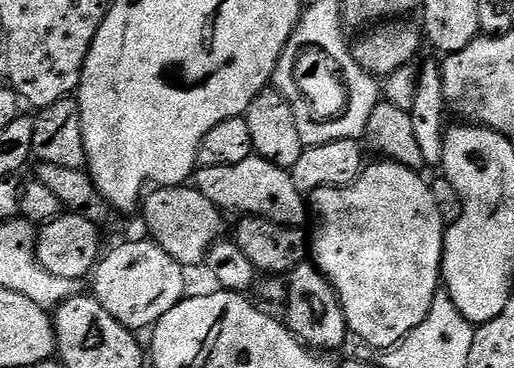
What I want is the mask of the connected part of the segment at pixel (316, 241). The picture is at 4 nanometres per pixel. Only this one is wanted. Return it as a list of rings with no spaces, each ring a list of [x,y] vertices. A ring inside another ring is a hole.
[[[379,159],[377,163],[367,163],[360,175],[351,184],[344,185],[343,188],[321,188],[309,193],[308,208],[312,213],[313,220],[315,216],[314,232],[312,228],[313,263],[317,264],[318,268],[330,279],[334,289],[338,291],[338,300],[346,315],[347,329],[353,335],[355,332],[362,339],[361,343],[363,345],[381,350],[383,348],[391,348],[393,344],[399,344],[409,332],[416,330],[416,326],[420,326],[420,322],[424,322],[428,310],[439,295],[438,284],[440,288],[440,281],[442,280],[442,251],[446,245],[447,225],[442,222],[440,210],[436,210],[436,198],[432,194],[430,184],[427,181],[422,181],[415,169],[406,168],[403,164],[397,164],[391,160]]]

